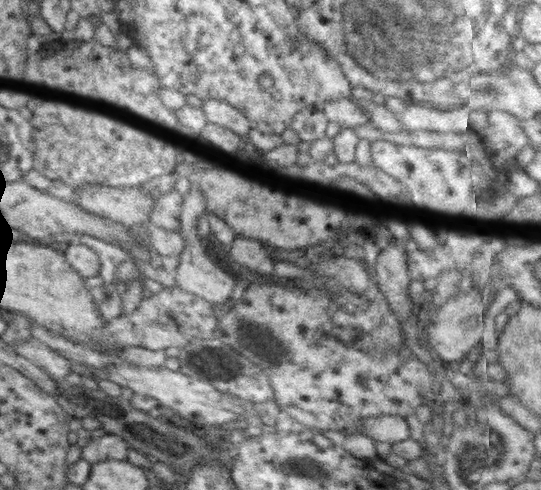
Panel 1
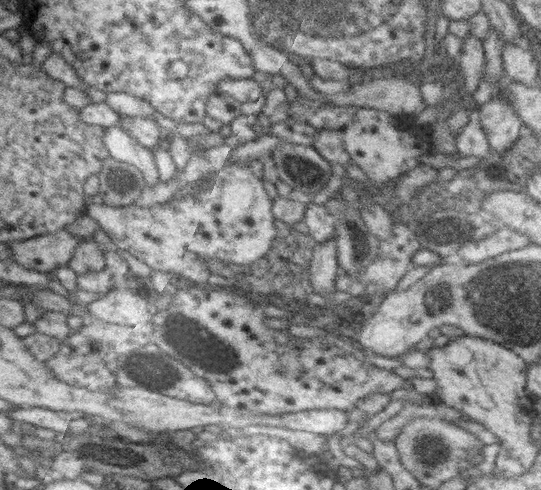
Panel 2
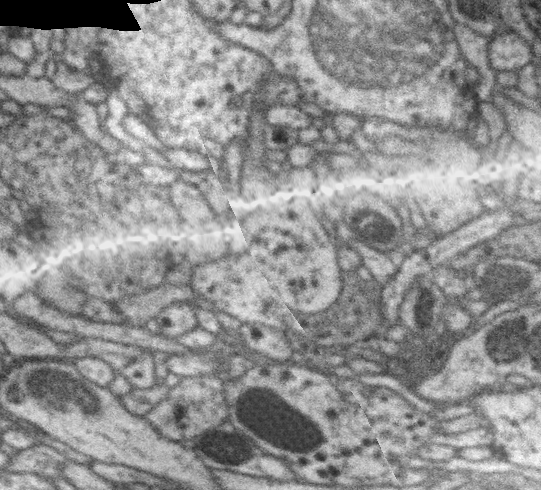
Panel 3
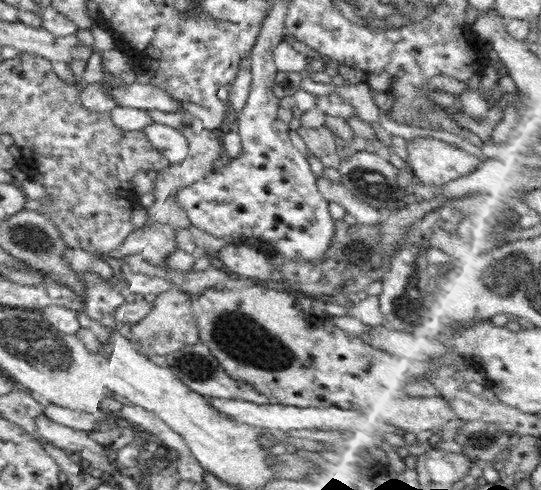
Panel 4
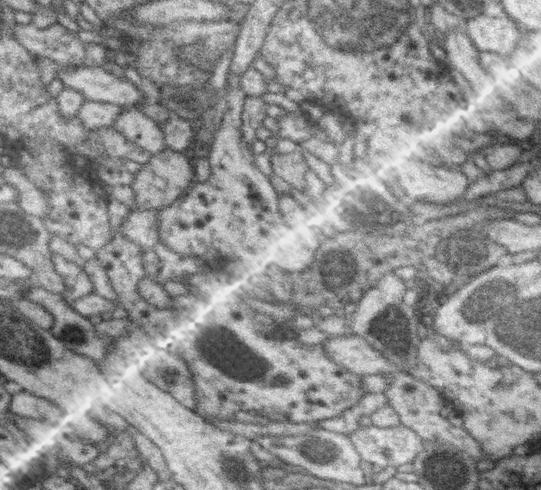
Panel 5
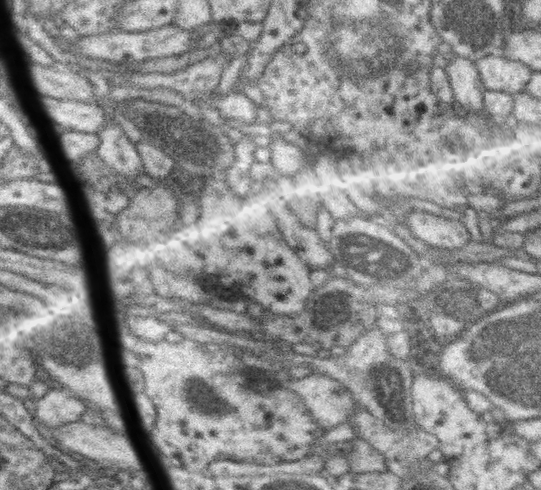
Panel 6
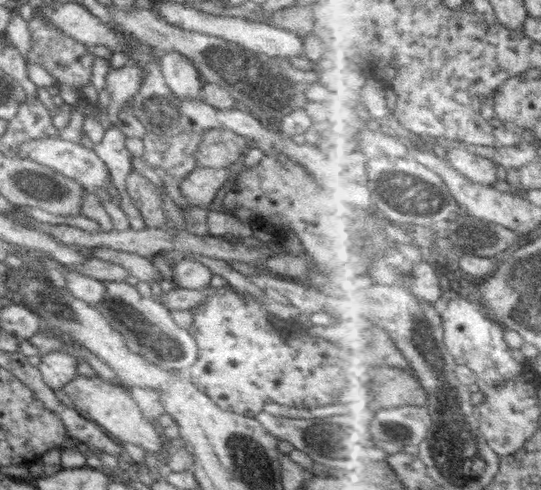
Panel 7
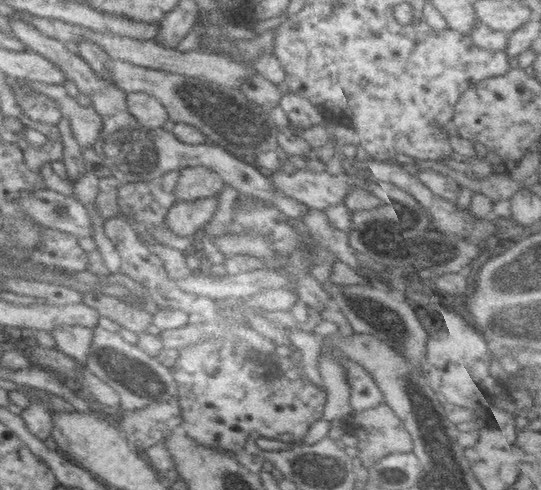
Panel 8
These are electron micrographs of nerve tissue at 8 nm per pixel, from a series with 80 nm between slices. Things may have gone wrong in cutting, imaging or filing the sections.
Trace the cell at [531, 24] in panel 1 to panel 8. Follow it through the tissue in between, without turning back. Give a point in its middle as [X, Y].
[503, 15]

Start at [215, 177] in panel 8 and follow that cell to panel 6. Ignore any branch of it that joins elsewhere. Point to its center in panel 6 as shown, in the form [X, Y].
[150, 212]

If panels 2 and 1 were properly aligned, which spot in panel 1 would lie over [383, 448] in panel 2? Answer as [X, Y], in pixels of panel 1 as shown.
[434, 465]

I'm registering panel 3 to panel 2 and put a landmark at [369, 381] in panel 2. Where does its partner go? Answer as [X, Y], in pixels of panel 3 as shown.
[432, 430]

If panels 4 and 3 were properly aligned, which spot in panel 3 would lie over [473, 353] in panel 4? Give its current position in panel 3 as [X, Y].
[480, 415]

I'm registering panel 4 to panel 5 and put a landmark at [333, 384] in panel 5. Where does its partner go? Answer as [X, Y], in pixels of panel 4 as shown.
[357, 368]

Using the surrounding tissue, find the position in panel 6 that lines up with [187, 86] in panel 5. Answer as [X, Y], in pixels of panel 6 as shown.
[177, 119]

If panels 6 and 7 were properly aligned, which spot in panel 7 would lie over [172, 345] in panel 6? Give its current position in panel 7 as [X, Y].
[217, 287]

